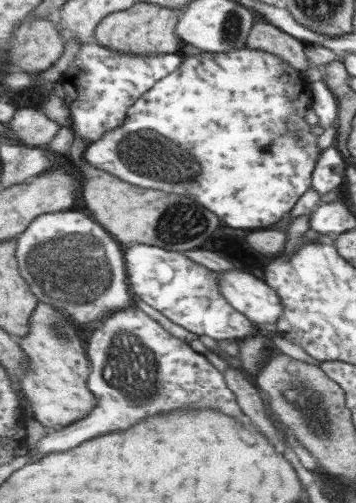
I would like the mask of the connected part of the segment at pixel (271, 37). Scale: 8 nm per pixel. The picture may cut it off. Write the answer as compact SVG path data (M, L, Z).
M257 19L250 27L245 47L269 52L297 70L305 71L308 68L305 45L262 19Z

